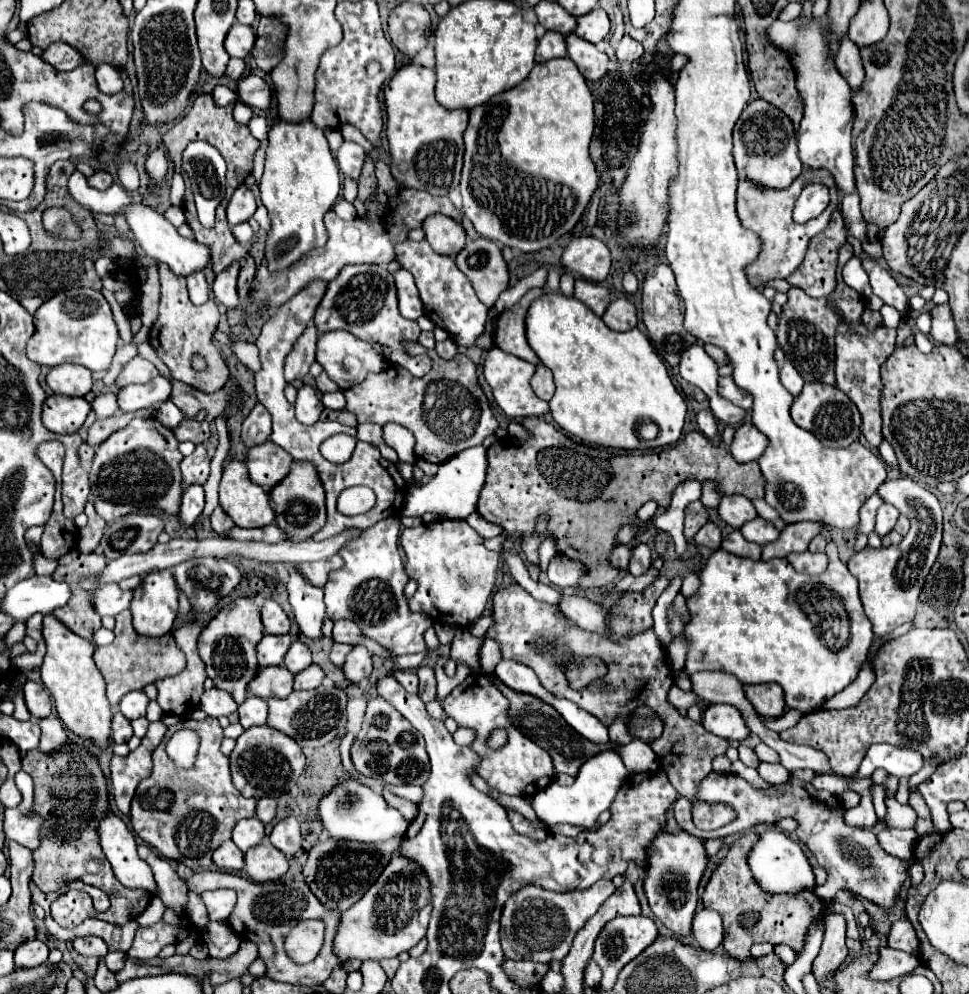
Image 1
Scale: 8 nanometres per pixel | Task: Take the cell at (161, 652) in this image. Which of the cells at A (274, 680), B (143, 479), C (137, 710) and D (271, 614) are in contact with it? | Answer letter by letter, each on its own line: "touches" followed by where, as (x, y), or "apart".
A: apart
B: apart
C: touches (125, 695)
D: apart

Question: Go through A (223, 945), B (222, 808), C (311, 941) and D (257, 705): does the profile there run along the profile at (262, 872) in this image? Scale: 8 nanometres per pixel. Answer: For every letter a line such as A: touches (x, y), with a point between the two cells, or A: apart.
A: apart
B: apart
C: apart
D: apart

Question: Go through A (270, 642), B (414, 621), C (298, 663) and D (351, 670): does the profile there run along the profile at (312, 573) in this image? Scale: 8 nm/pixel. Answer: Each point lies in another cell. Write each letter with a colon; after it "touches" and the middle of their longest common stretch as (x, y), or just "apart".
A: apart
B: touches (335, 569)
C: apart
D: apart

